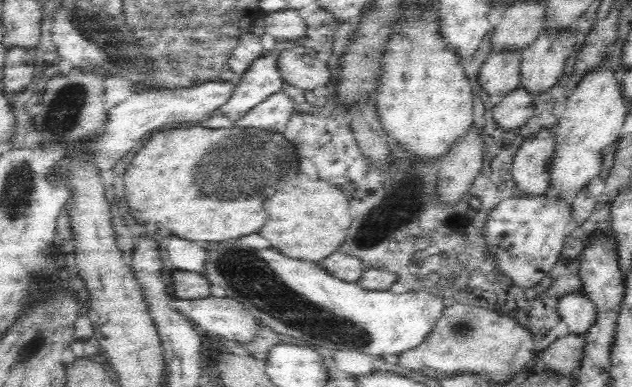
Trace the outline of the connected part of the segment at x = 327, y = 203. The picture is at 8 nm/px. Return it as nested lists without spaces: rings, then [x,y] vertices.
[[[297,175],[287,181],[277,195],[265,201],[263,209],[269,215],[267,223],[259,229],[273,250],[292,259],[321,262],[337,252],[351,223],[349,200],[337,186],[325,180],[310,180],[307,175]]]

